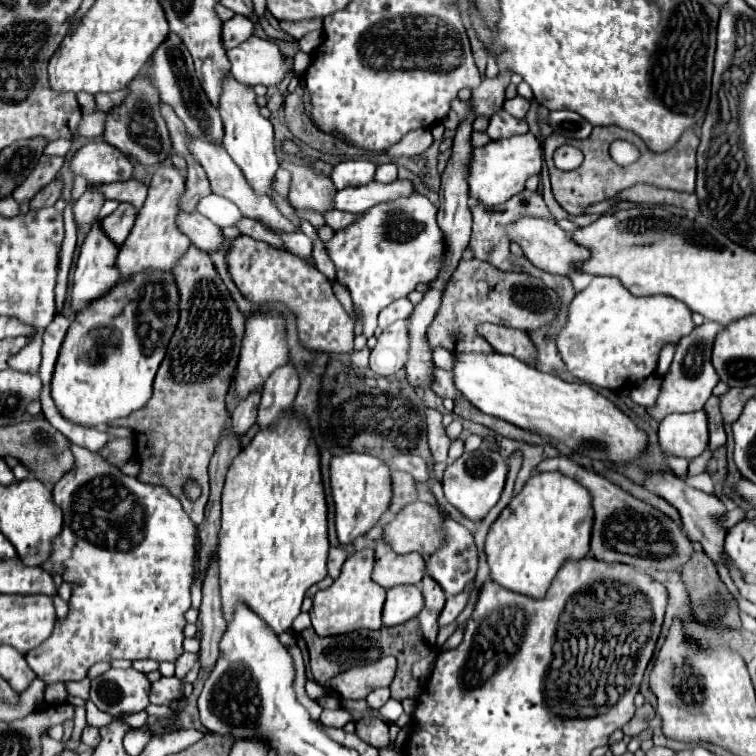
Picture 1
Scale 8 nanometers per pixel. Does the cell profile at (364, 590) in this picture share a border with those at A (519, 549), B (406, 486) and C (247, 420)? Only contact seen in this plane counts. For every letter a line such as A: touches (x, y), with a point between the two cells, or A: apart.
A: apart
B: apart
C: apart

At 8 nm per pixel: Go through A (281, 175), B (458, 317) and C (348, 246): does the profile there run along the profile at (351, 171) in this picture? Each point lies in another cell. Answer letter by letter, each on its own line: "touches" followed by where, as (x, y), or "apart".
A: apart
B: apart
C: apart

